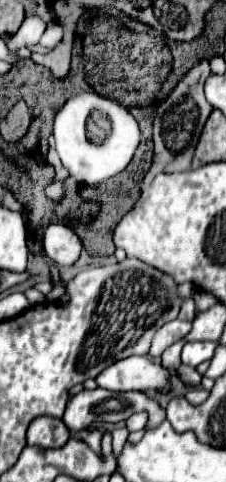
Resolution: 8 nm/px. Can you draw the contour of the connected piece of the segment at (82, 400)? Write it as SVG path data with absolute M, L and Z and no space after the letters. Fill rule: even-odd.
M97 388L97 390L83 390L75 396L69 398L67 402L67 410L65 410L65 416L63 416L63 422L67 424L67 428L71 432L79 432L79 430L87 430L93 422L123 422L127 420L131 414L135 412L149 412L149 422L147 422L147 430L149 428L155 428L157 424L161 424L165 420L165 412L159 408L159 404L149 398L147 394L141 394L141 392L109 392L109 390L103 390L103 388Z

